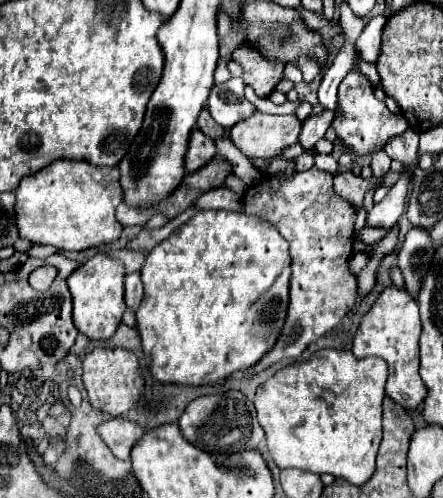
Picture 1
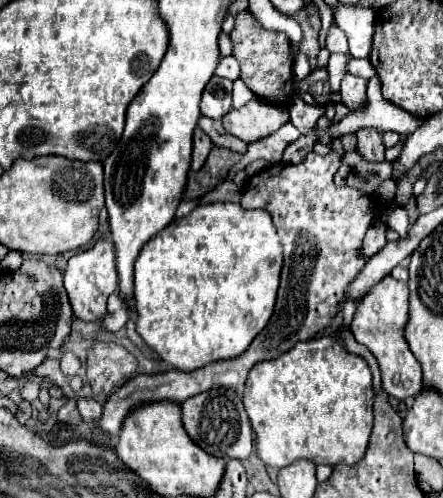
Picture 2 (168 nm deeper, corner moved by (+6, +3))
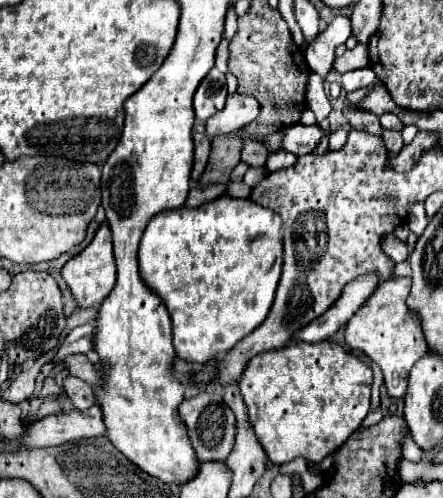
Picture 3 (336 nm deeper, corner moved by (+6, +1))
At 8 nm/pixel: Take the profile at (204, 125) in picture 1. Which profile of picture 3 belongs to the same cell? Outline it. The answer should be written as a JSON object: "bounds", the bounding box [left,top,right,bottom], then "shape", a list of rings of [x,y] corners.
{"bounds":[242,141,268,167],"shape":[[[246,141],[244,149],[242,149],[242,161],[248,163],[250,167],[264,167],[266,159],[268,159],[268,149],[262,143],[254,143],[254,141]]]}

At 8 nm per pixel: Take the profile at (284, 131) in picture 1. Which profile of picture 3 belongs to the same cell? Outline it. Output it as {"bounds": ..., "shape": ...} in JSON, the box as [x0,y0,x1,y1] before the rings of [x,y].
{"bounds":[206,93,260,137],"shape":[[[240,93],[228,95],[226,107],[206,121],[206,135],[214,137],[222,133],[240,131],[244,125],[256,119],[258,113],[260,113],[260,105],[254,97],[240,95]]]}

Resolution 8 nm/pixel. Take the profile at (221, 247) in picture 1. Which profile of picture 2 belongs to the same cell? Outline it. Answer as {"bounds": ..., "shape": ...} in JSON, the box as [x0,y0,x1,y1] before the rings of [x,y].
{"bounds":[134,203,282,371],"shape":[[[208,203],[208,205],[198,205],[190,215],[182,219],[174,219],[164,231],[160,231],[156,237],[152,237],[140,251],[136,259],[136,271],[134,271],[134,301],[136,301],[136,329],[140,337],[150,345],[154,353],[160,355],[164,363],[168,363],[172,369],[178,371],[196,371],[212,361],[226,361],[240,357],[248,347],[250,341],[266,327],[274,313],[274,303],[276,303],[276,291],[280,283],[280,269],[282,269],[282,245],[280,237],[276,233],[276,227],[272,223],[272,217],[262,211],[262,209],[242,209],[238,203]]]}

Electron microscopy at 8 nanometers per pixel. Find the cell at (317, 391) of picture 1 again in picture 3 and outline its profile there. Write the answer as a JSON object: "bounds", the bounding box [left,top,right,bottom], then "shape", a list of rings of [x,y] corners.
{"bounds":[238,341,372,465],"shape":[[[298,341],[282,349],[258,353],[254,359],[250,359],[240,375],[238,387],[248,407],[250,423],[258,435],[258,441],[270,455],[272,463],[282,465],[290,463],[296,457],[320,463],[326,455],[338,451],[346,443],[346,439],[360,427],[362,419],[368,415],[372,369],[334,341],[320,341],[320,343]]]}

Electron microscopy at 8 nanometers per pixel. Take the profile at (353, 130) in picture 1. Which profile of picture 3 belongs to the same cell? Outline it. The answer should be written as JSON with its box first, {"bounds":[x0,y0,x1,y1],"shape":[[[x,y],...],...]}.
{"bounds":[342,67,376,91],"shape":[[[362,67],[362,69],[354,69],[342,75],[342,87],[346,91],[356,91],[360,87],[372,85],[376,81],[376,75],[372,71],[372,67]]]}

